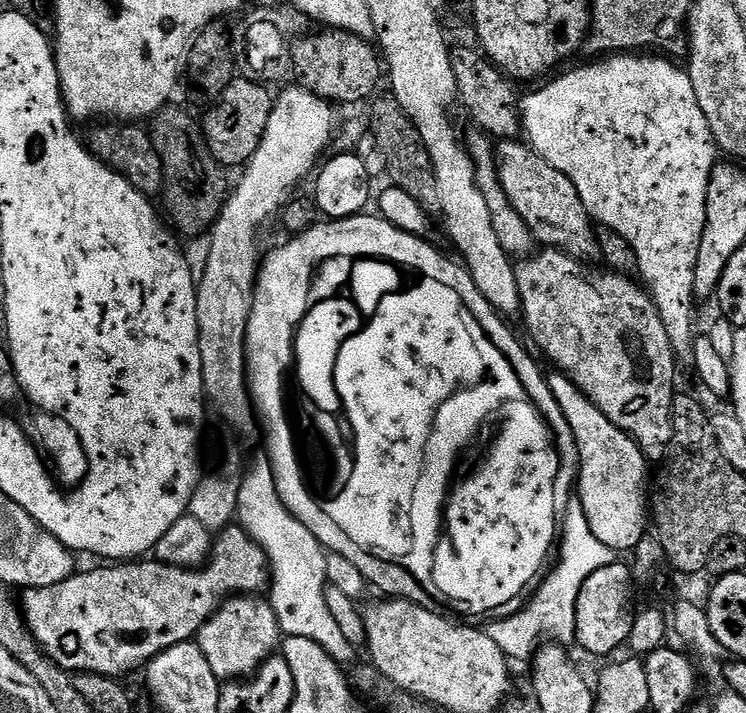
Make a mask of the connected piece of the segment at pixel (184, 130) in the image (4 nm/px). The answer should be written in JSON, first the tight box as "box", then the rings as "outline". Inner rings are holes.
{"box":[150,106,229,238],"outline":[[[175,106],[166,107],[151,117],[151,124],[150,135],[154,142],[154,150],[158,150],[158,158],[162,158],[162,201],[164,200],[165,208],[163,211],[166,216],[168,211],[167,219],[170,224],[172,219],[171,227],[181,237],[195,238],[205,235],[216,223],[225,200],[229,197],[229,173],[224,165],[214,158],[214,154],[210,154],[210,146],[198,120],[187,116],[182,109]]]}

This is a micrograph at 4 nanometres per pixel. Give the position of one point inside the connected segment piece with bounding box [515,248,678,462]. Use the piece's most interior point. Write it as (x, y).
(604, 332)

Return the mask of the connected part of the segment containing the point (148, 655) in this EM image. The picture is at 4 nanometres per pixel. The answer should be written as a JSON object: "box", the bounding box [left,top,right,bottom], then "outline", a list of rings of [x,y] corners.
{"box":[22,558,221,678],"outline":[[[144,558],[139,562],[116,562],[111,566],[100,567],[104,568],[96,568],[93,572],[82,573],[83,571],[81,571],[79,574],[74,574],[70,578],[66,578],[66,582],[58,582],[58,586],[26,588],[22,592],[22,596],[24,596],[22,613],[31,639],[36,640],[44,647],[45,654],[55,664],[62,666],[73,674],[93,672],[94,674],[102,674],[113,678],[124,678],[127,672],[136,672],[140,667],[141,671],[145,666],[152,663],[155,656],[170,650],[170,646],[187,644],[193,638],[199,637],[202,626],[220,609],[221,604],[218,603],[218,570],[206,570],[203,566],[198,568],[175,568],[173,564],[162,564],[155,558]]]}

